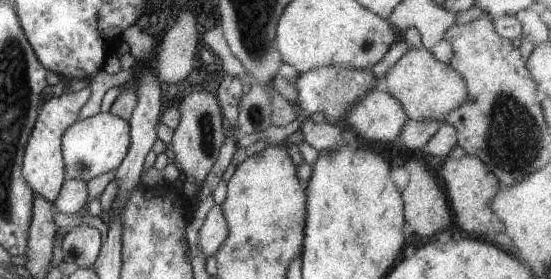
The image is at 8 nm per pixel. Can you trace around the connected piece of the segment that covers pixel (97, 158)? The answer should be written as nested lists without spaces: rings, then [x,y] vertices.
[[[99,112],[92,117],[73,122],[63,132],[61,153],[64,179],[81,178],[85,183],[92,177],[116,169],[125,157],[130,144],[129,124],[109,112]]]

